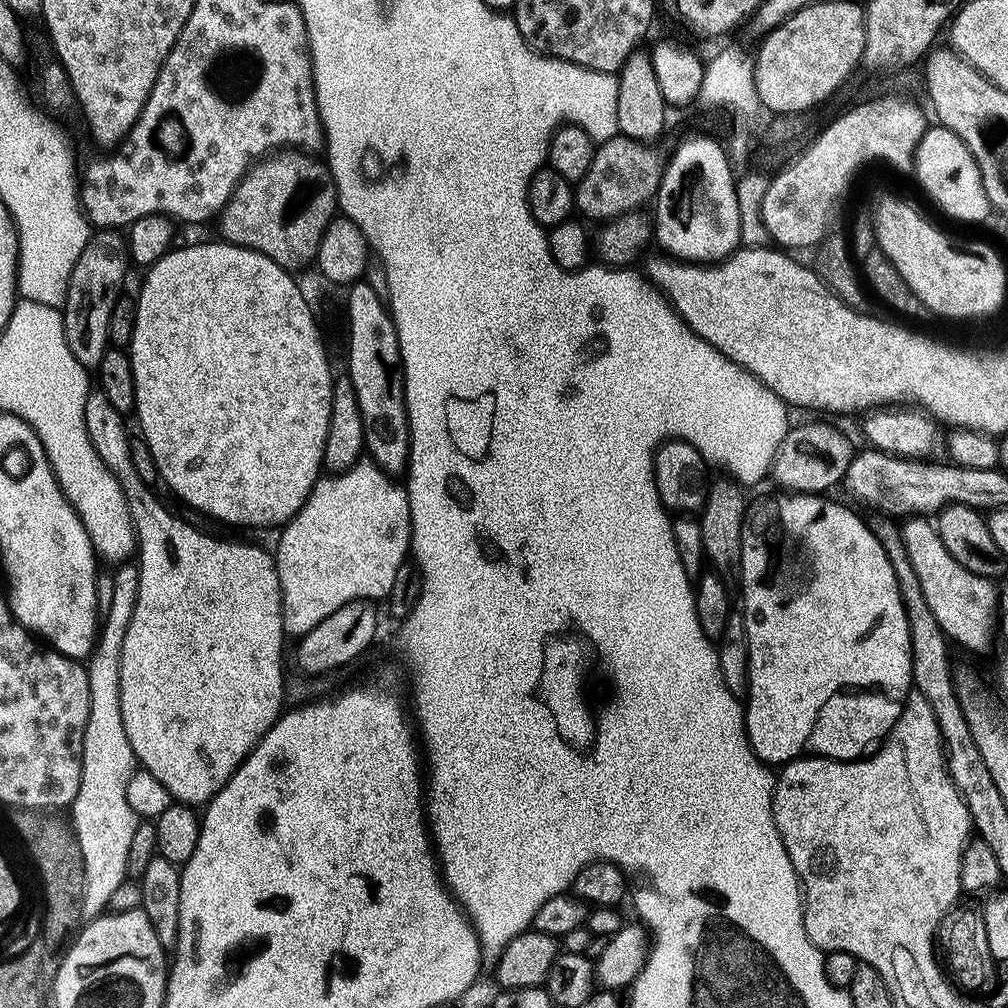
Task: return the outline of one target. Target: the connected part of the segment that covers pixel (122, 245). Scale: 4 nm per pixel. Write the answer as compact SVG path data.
M106 228L91 233L82 250L78 254L78 262L74 262L74 270L70 270L70 282L66 286L66 298L62 315L64 318L64 341L78 358L83 368L99 369L102 354L110 347L108 327L110 326L110 310L114 310L114 302L120 299L124 279L130 269L128 242L123 231Z

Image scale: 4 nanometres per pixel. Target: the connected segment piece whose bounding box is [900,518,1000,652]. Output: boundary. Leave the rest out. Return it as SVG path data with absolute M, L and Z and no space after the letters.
M908 518L903 521L900 534L910 558L910 566L914 566L914 574L918 574L918 582L922 586L922 594L926 594L926 606L930 606L930 614L938 618L938 626L953 645L961 644L972 652L984 652L992 644L992 635L998 632L998 609L1000 606L1000 588L996 580L974 574L962 566L942 546L942 538L936 533L936 525L928 518Z

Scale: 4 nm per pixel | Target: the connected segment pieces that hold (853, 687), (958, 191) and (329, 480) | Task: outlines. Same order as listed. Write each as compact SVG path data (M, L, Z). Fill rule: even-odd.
M793 492L776 495L780 496L766 501L761 506L760 512L751 513L741 546L740 584L742 591L744 590L742 611L748 635L748 695L744 710L748 745L754 750L756 757L769 766L783 766L790 760L803 758L809 754L830 760L854 760L863 757L873 745L883 741L884 737L888 735L900 716L904 697L913 687L910 626L906 618L898 578L894 574L894 566L890 566L890 558L886 550L882 550L882 542L878 542L871 527L866 520L864 524L863 518L858 513L851 512L846 505L839 504L836 500L828 500L832 498L824 494L811 496L805 492ZM780 532L784 535L784 544L788 547L789 554L794 559L800 560L801 566L808 571L804 577L780 576L780 560L776 557L775 548L775 544L780 540Z
M929 127L916 147L914 177L924 187L924 192L945 212L956 220L976 224L990 215L990 205L982 188L979 168L970 150L948 128Z
M361 460L349 471L328 474L317 480L299 514L283 525L278 544L274 547L274 559L285 635L302 637L346 603L379 600L393 590L404 558L406 560L409 555L412 537L407 489L396 483L371 460Z

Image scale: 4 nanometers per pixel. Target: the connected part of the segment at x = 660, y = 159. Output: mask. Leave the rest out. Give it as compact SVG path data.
M621 134L614 135L608 140L599 141L594 158L590 162L590 170L574 188L574 208L577 213L581 212L588 220L600 220L607 222L617 220L627 212L635 212L643 209L643 204L653 199L656 191L660 189L660 179L664 177L664 165L666 163L665 153L660 153L658 147L651 143L632 140Z

